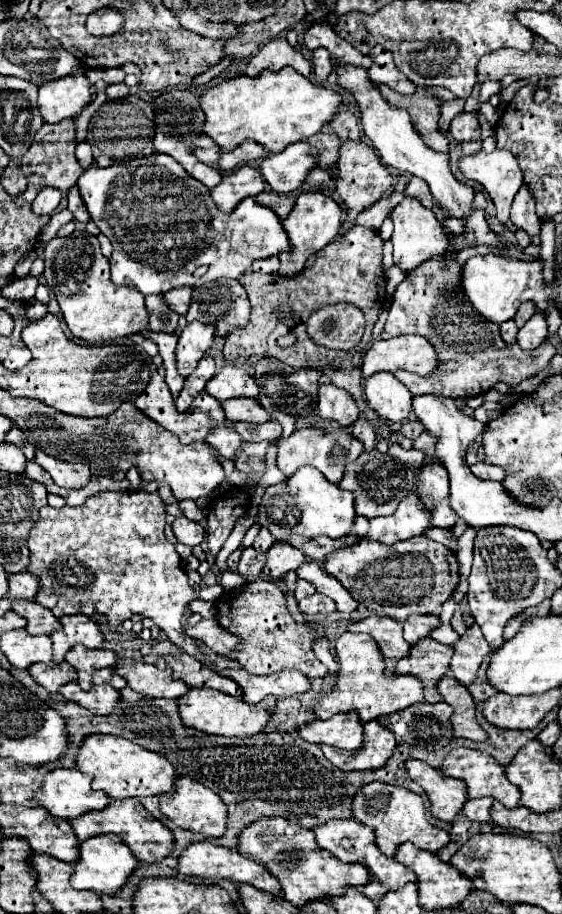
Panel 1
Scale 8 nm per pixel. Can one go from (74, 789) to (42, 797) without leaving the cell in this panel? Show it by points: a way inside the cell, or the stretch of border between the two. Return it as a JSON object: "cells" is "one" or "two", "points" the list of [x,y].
{"cells":"one","points":[[68,794]]}

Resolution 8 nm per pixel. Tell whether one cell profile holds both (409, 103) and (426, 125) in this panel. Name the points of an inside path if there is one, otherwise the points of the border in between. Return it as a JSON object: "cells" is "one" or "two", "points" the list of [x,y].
{"cells":"one","points":[[421,113]]}

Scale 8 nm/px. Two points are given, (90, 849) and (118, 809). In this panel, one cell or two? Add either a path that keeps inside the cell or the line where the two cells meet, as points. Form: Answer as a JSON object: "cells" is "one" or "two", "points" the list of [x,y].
{"cells":"two","points":[[80,843],[91,836],[116,834],[131,849],[133,856],[137,858],[139,864]]}

